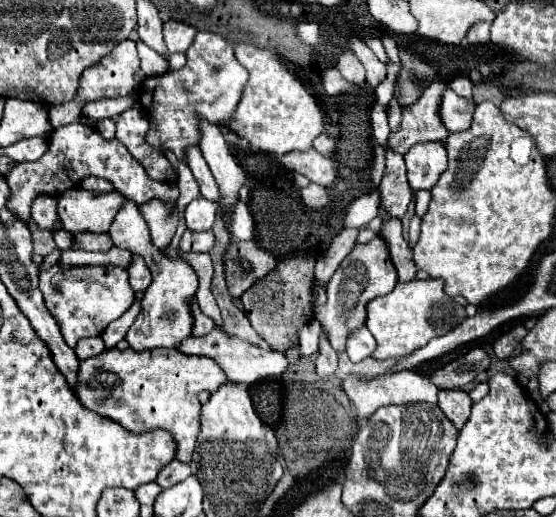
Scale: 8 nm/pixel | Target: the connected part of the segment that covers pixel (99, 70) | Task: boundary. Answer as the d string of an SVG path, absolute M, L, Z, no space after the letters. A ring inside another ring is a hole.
M122 41L114 47L114 51L110 55L106 55L98 65L90 67L84 71L82 79L80 79L80 89L76 95L76 107L82 109L82 103L88 101L98 101L104 97L120 97L120 95L138 95L140 93L140 85L134 79L134 71L140 69L140 59L136 53L136 41Z

